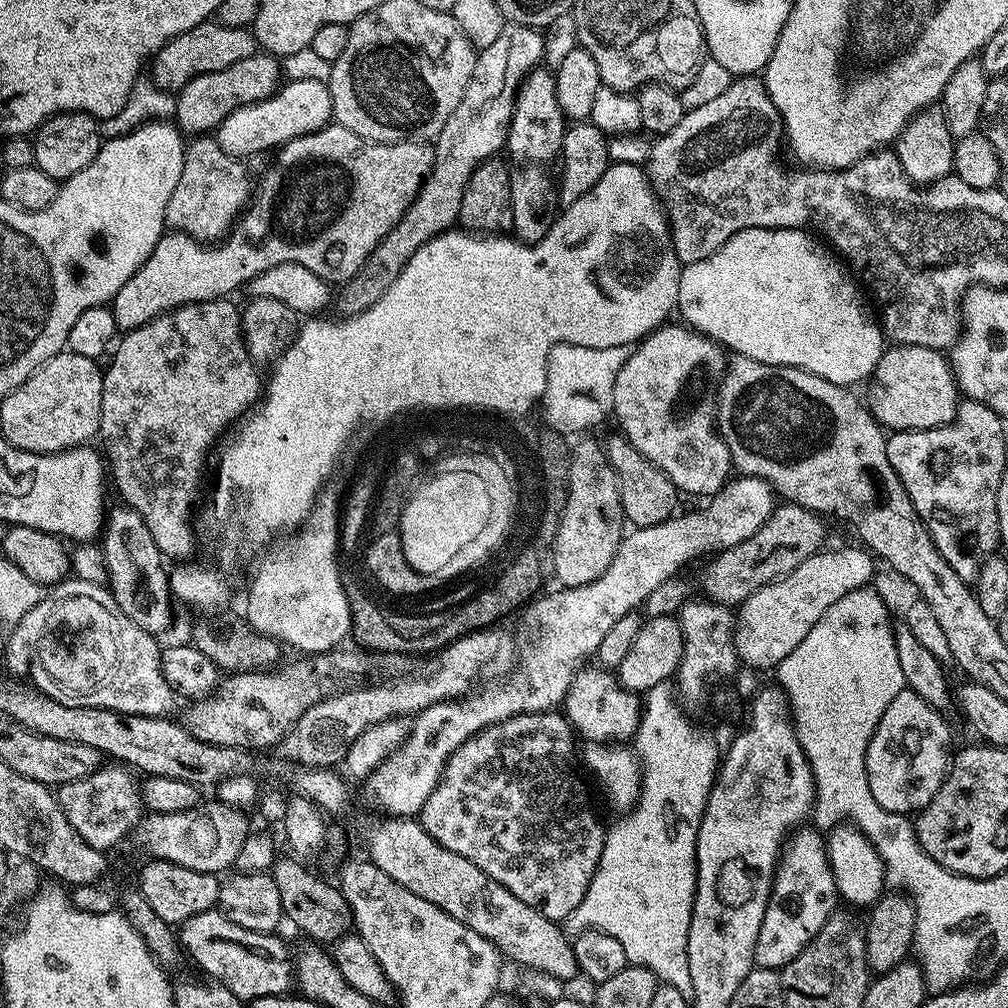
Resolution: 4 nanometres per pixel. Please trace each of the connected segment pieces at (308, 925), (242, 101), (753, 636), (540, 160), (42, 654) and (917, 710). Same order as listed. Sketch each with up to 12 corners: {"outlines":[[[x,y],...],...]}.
{"outlines":[[[284,854],[270,869],[284,916],[312,942],[349,931],[339,887]],[[257,54],[202,74],[176,96],[181,133],[208,134],[270,98],[282,64]],[[825,547],[739,605],[741,665],[775,669],[873,553]],[[537,66],[516,91],[506,152],[511,235],[546,238],[558,215],[548,167],[566,117]],[[61,580],[7,633],[9,677],[62,706],[172,714],[161,641]],[[907,690],[866,750],[878,806],[916,814],[950,767],[945,713]]]}

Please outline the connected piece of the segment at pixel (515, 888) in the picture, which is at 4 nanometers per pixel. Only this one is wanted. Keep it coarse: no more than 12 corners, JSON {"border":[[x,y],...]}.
{"border":[[518,714],[458,746],[418,817],[567,921],[606,835],[572,725]]}

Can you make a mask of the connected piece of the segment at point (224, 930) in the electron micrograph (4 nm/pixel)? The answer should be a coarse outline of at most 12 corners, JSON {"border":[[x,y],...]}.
{"border":[[219,910],[178,928],[181,949],[245,1002],[293,987],[287,946]]}

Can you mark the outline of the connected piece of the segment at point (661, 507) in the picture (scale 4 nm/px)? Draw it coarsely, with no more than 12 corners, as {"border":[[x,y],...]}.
{"border":[[623,435],[603,449],[616,475],[625,521],[665,524],[677,481]]}

